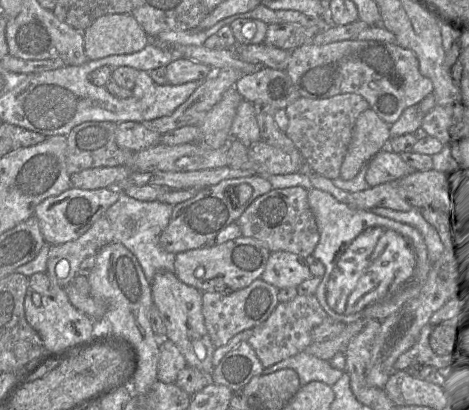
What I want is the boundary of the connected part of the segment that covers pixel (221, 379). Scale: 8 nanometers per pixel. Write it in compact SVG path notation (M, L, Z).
M242 341L217 362L209 378L213 383L237 391L263 372L264 366L254 349L247 341Z

